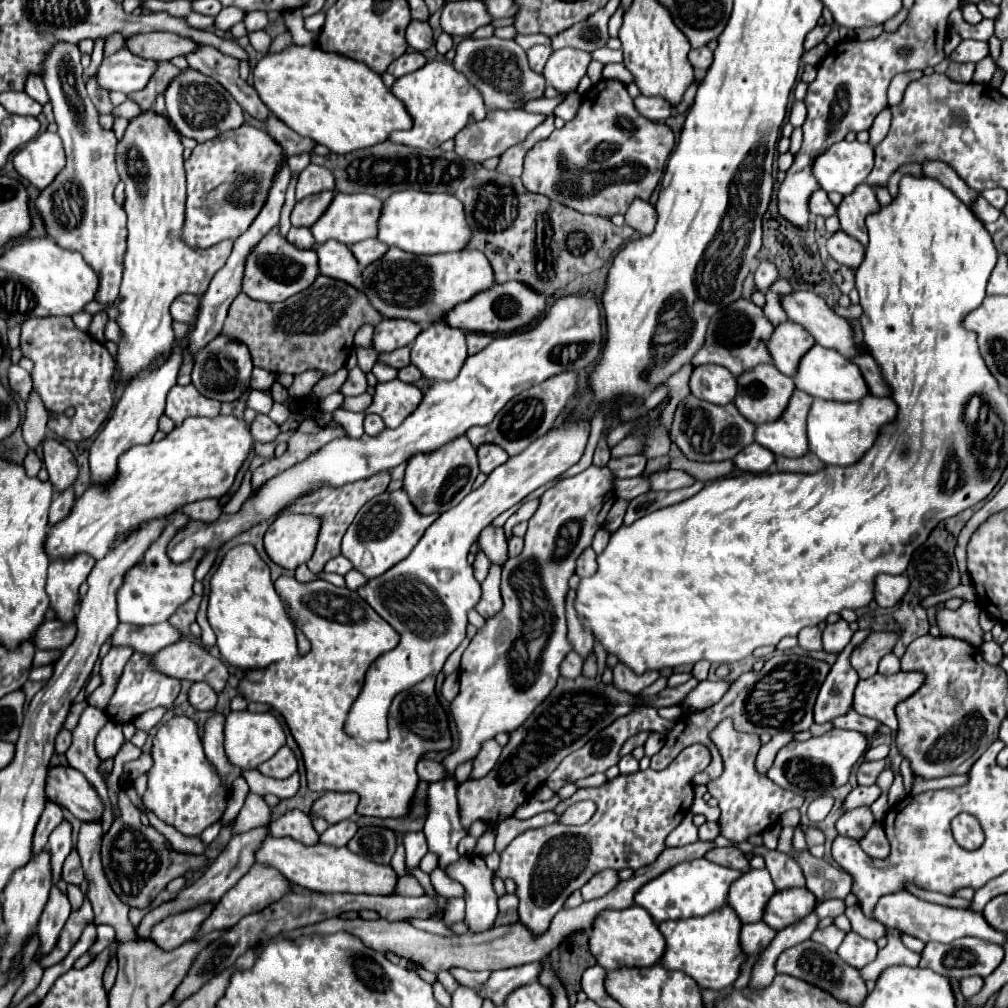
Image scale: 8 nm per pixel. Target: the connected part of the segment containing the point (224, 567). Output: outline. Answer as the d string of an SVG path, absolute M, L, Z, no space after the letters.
M240 544L226 552L210 578L208 622L216 634L222 658L238 668L266 668L286 656L298 654L294 626L280 602L268 564L252 544Z

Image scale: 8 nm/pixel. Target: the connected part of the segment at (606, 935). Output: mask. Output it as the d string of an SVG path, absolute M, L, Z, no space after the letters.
M630 906L626 910L602 912L590 930L590 952L596 956L598 964L608 972L618 968L650 968L656 966L666 950L666 940L658 930L658 924L640 906Z

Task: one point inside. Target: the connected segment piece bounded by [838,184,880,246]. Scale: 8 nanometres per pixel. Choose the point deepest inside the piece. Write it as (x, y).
(855, 207)

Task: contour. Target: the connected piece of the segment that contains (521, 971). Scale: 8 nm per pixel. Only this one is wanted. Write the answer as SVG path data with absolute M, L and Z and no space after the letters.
M524 964L516 968L506 968L506 970L496 970L488 978L488 982L482 984L480 994L490 998L496 1006L504 1004L508 994L512 994L516 988L536 982L540 978L540 968L542 964Z

